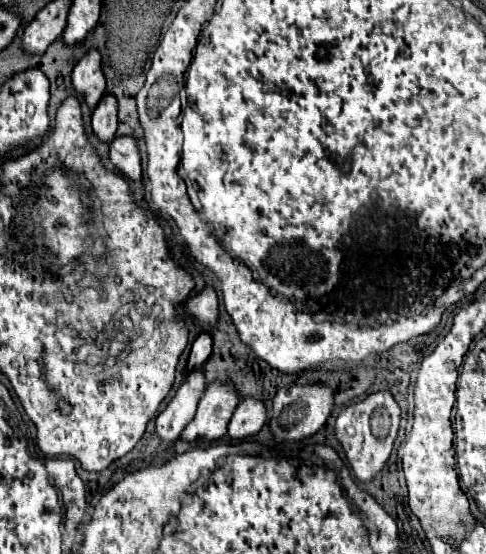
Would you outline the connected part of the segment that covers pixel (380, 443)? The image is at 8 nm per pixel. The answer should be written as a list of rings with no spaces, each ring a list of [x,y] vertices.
[[[381,390],[381,392],[369,394],[367,398],[363,398],[357,404],[347,406],[337,416],[335,438],[343,446],[357,480],[371,482],[381,472],[385,462],[389,460],[391,448],[393,448],[393,442],[395,442],[397,430],[399,430],[399,412],[401,412],[399,404],[393,400],[393,396],[385,390]]]

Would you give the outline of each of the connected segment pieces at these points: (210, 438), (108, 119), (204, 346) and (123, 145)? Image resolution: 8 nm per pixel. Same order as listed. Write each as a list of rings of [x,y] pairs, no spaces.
[[[213,382],[213,386],[207,386],[203,398],[199,400],[197,414],[185,426],[181,440],[201,444],[211,444],[219,440],[221,436],[225,436],[227,424],[237,404],[239,396],[235,394],[233,386],[221,386],[219,382]]]
[[[103,96],[91,118],[93,134],[99,142],[109,144],[117,132],[117,102],[113,96]]]
[[[199,334],[199,338],[191,346],[189,362],[187,362],[187,372],[191,372],[197,366],[203,366],[211,354],[211,336],[209,334]]]
[[[121,136],[111,142],[109,160],[125,178],[131,182],[141,182],[141,158],[131,136]]]

